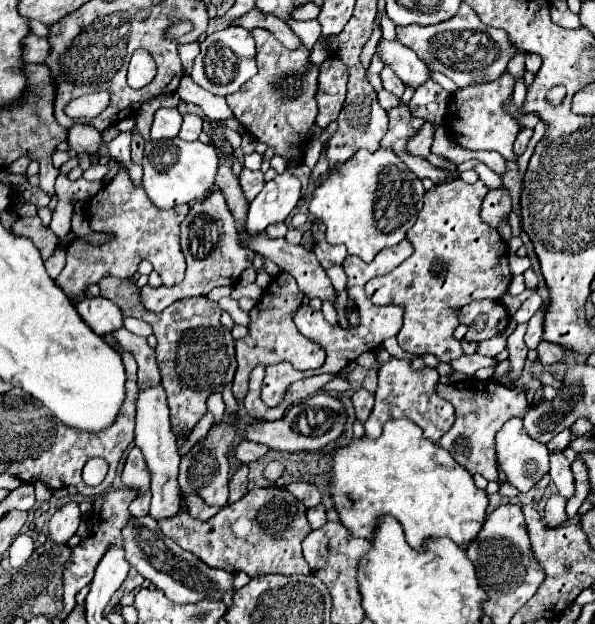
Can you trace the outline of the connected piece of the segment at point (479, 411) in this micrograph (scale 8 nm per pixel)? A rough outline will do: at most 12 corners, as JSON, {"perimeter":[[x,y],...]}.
{"perimeter":[[495,380],[437,384],[455,422],[439,438],[469,474],[499,480],[495,434],[529,410]]}

